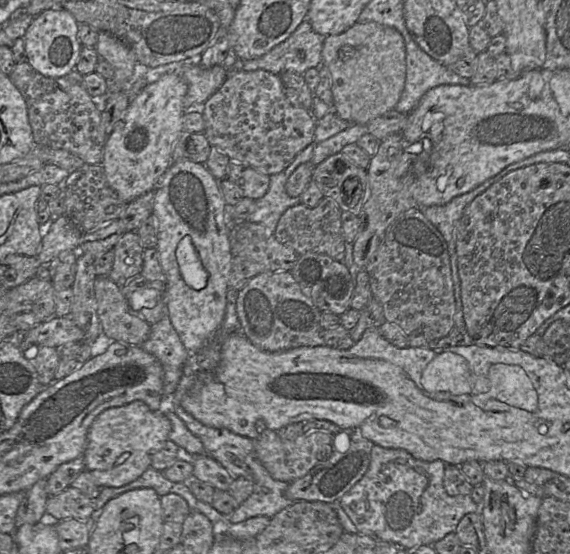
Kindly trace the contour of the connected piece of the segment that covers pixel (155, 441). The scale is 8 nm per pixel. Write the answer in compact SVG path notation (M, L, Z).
M144 402L111 407L92 422L84 452L86 470L101 487L121 487L137 480L150 466L153 455L169 439L171 423L162 411L152 411Z

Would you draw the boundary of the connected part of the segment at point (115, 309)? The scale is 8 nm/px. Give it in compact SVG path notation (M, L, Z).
M97 277L95 297L101 332L115 341L134 346L141 346L149 338L151 325L129 308L115 282L108 277Z

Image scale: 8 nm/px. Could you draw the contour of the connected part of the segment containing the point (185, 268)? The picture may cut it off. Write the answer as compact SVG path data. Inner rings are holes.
M185 236L179 242L176 248L176 258L184 282L192 289L203 289L207 284L207 272L205 271L189 236Z

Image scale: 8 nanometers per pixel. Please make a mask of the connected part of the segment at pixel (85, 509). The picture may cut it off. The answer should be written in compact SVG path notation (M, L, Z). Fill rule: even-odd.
M72 486L50 496L46 504L46 512L58 520L86 520L94 511L94 501Z

